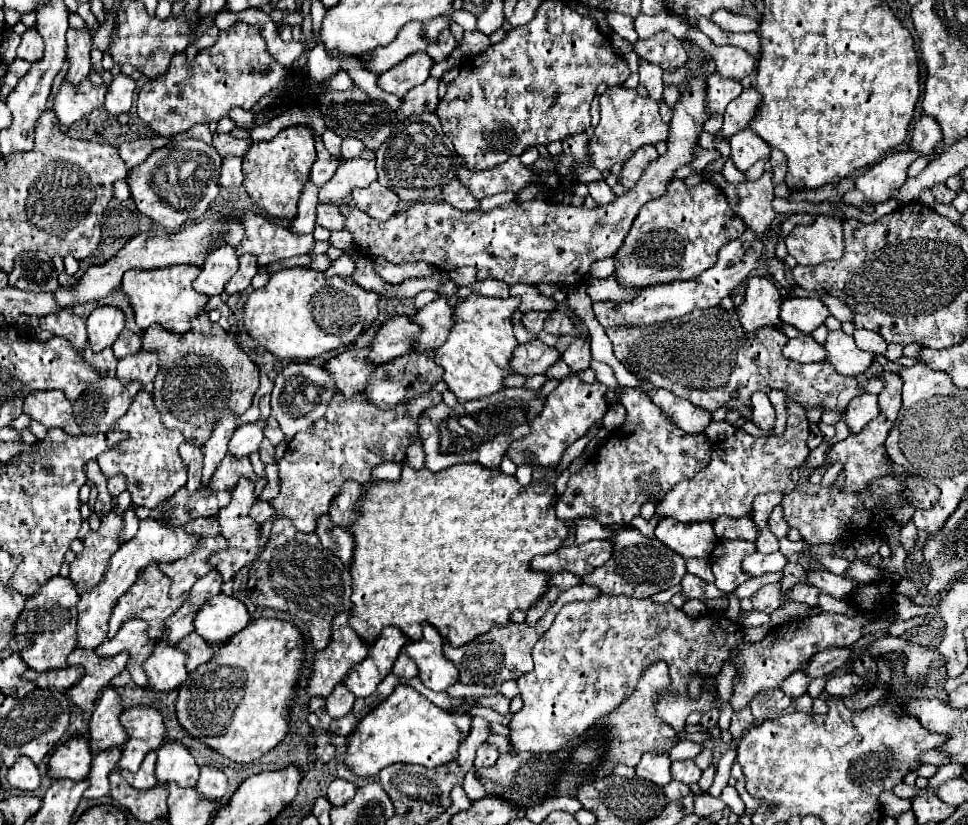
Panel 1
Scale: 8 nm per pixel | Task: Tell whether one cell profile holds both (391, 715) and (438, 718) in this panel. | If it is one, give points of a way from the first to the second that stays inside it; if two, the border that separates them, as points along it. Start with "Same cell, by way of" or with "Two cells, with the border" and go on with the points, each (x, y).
Same cell, by way of (432, 723)

